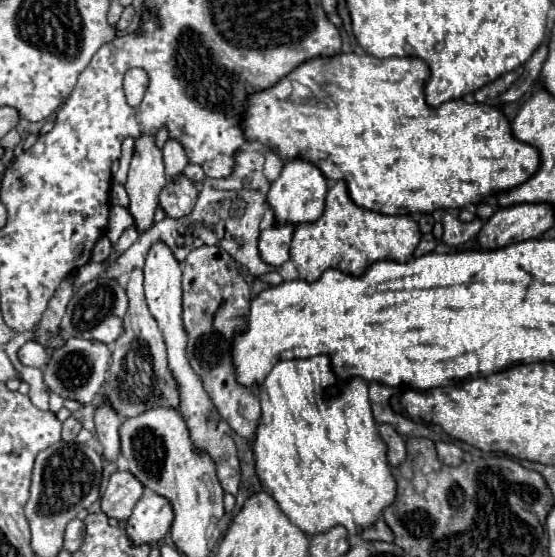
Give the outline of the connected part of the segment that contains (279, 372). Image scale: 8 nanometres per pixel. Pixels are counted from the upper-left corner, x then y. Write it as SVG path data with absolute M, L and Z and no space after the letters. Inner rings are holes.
M317 355L317 357L309 357L309 359L291 359L291 361L279 361L275 363L275 367L271 369L271 373L267 375L267 379L263 381L261 389L259 389L259 399L261 399L261 423L257 427L257 437L255 437L255 445L253 445L253 451L255 451L255 469L257 469L257 475L261 479L261 485L265 491L269 491L275 501L279 503L281 511L287 515L287 519L299 527L303 533L307 535L317 535L317 533L323 533L331 527L337 527L337 525L343 525L349 533L349 539L353 539L355 535L359 535L361 531L365 531L367 527L371 527L377 519L381 519L381 513L385 507L389 507L393 501L395 501L395 495L397 495L397 483L395 483L395 477L391 473L391 467L387 463L387 445L385 441L379 437L379 431L377 431L377 423L373 419L373 413L371 413L371 403L369 403L369 397L367 397L367 383L359 377L355 379L349 379L345 383L337 381L333 369L331 369L331 361L327 355ZM329 385L339 385L339 395L331 397L331 399L325 399L325 389Z

